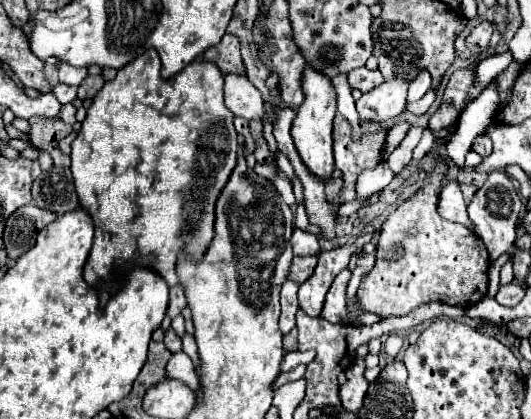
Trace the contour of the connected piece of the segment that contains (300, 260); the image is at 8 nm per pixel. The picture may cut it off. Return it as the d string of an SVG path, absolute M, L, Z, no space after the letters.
M316 253L316 255L306 255L306 257L294 255L286 279L294 281L294 283L304 283L304 281L314 273L316 263L318 263L318 253Z

